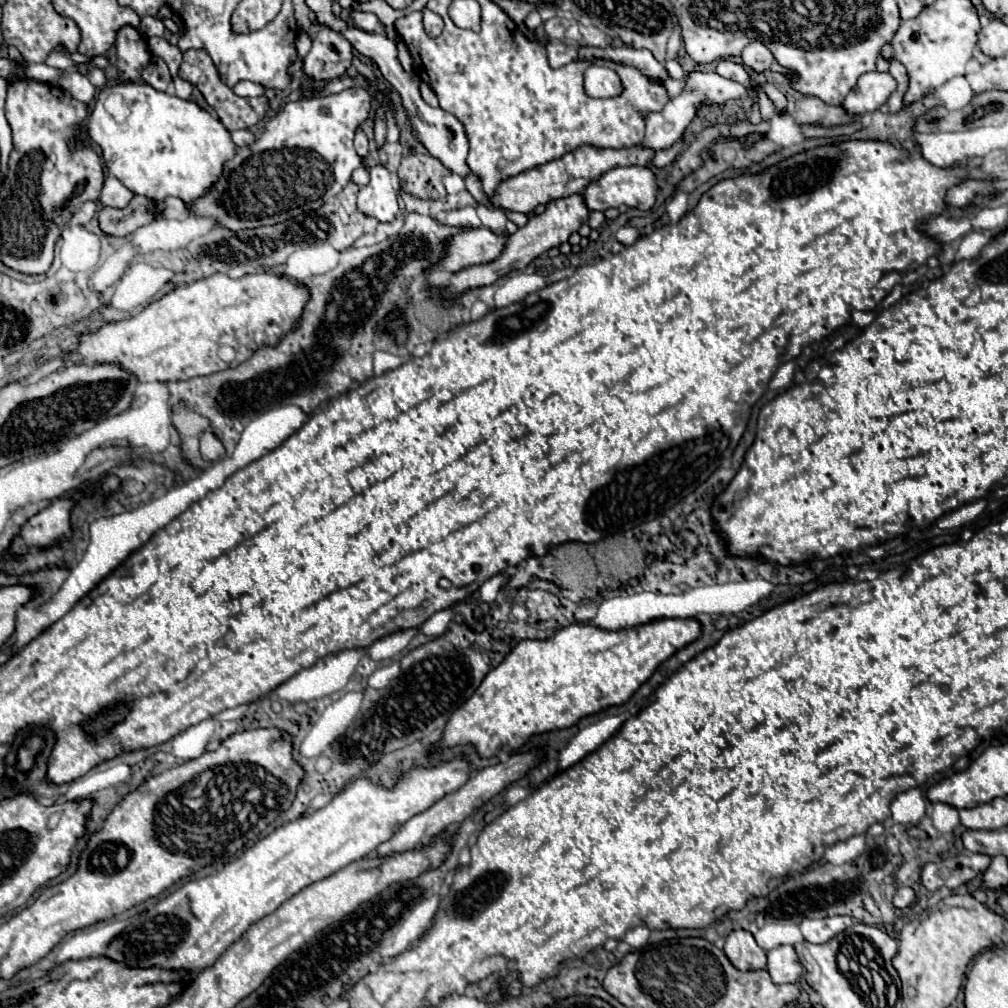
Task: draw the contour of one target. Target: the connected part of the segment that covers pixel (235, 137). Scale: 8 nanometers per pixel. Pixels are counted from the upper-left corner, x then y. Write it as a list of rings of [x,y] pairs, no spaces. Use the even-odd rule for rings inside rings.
[[[242,129],[242,131],[234,131],[232,133],[232,141],[238,145],[238,147],[246,147],[246,145],[252,145],[256,141],[256,135],[248,129]]]

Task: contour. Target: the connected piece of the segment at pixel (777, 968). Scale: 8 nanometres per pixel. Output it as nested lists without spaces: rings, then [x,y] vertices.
[[[780,945],[768,951],[768,973],[776,985],[796,983],[802,975],[802,965],[792,945]]]

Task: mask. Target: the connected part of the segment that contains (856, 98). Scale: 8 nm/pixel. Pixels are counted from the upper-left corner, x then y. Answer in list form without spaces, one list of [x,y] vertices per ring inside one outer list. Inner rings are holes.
[[[864,73],[856,87],[842,101],[842,109],[848,115],[862,115],[878,111],[888,97],[896,91],[896,79],[890,73]]]

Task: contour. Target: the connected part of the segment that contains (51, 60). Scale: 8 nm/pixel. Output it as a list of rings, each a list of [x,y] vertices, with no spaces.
[[[52,51],[46,59],[46,65],[50,67],[56,67],[56,69],[72,69],[74,67],[74,61],[68,59],[62,51]]]

